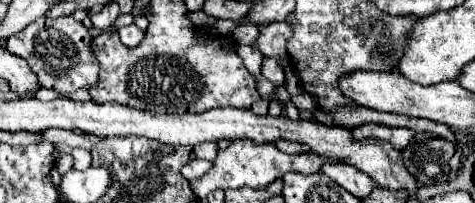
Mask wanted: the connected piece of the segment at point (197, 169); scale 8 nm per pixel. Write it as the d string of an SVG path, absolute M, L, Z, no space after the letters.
M191 160L187 162L183 168L181 168L181 174L187 178L187 180L195 180L195 178L201 178L205 172L209 172L211 168L211 162L207 160Z

